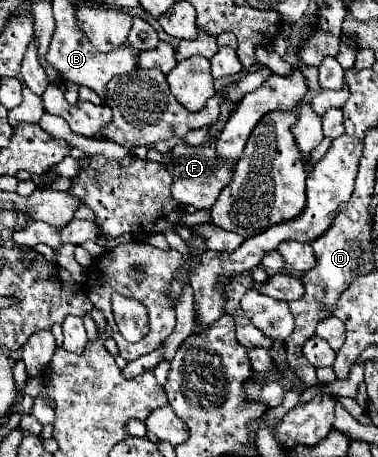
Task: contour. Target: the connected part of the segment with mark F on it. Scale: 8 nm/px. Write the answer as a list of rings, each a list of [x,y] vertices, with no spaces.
[[[176,145],[172,155],[158,157],[160,163],[166,165],[168,173],[172,175],[172,197],[182,203],[182,205],[194,205],[196,209],[210,209],[212,203],[216,201],[218,193],[226,187],[226,183],[232,177],[232,167],[228,171],[220,171],[220,163],[216,163],[216,153],[212,147],[186,147],[186,145]]]

